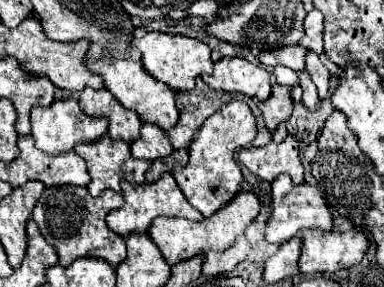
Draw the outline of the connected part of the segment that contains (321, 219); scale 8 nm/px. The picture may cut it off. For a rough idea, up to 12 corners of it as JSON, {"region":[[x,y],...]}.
{"region":[[273,180],[273,214],[265,228],[283,244],[305,228],[331,230],[317,186]]}

